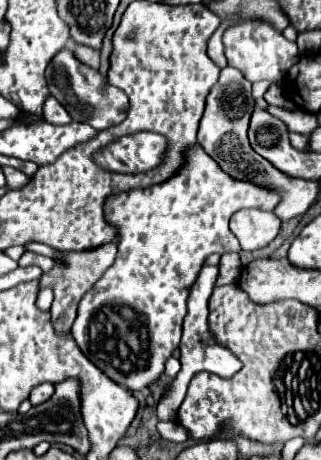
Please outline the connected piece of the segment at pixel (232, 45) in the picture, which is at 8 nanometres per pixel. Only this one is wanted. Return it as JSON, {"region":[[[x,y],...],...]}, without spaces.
{"region":[[[249,19],[239,25],[229,27],[223,33],[223,45],[225,45],[225,57],[231,67],[239,69],[251,83],[269,79],[269,81],[281,81],[289,73],[289,69],[299,61],[299,49],[295,43],[287,41],[279,31],[275,31],[269,23],[261,19]]]}

